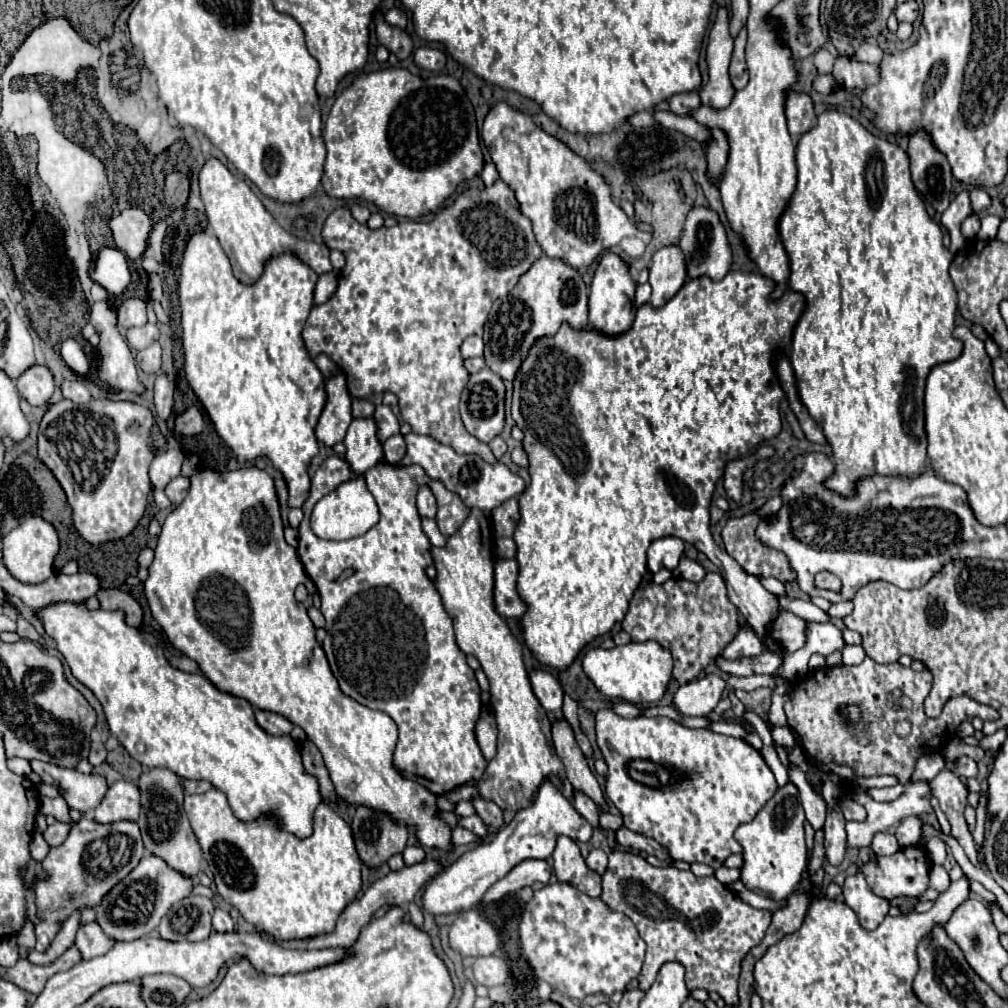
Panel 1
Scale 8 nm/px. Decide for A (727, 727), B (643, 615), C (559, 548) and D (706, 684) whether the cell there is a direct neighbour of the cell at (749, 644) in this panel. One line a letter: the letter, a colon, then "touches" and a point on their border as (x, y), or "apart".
A: apart
B: touches (734, 635)
C: touches (753, 629)
D: apart

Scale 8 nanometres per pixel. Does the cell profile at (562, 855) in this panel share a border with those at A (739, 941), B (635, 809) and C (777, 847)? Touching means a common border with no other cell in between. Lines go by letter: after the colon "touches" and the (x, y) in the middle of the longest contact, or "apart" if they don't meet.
A: touches (601, 886)
B: apart
C: apart

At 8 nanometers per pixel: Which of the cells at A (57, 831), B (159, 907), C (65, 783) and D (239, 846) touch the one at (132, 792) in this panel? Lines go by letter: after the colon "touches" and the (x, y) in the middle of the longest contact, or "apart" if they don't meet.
A: apart
B: apart
C: touches (102, 798)
D: apart

